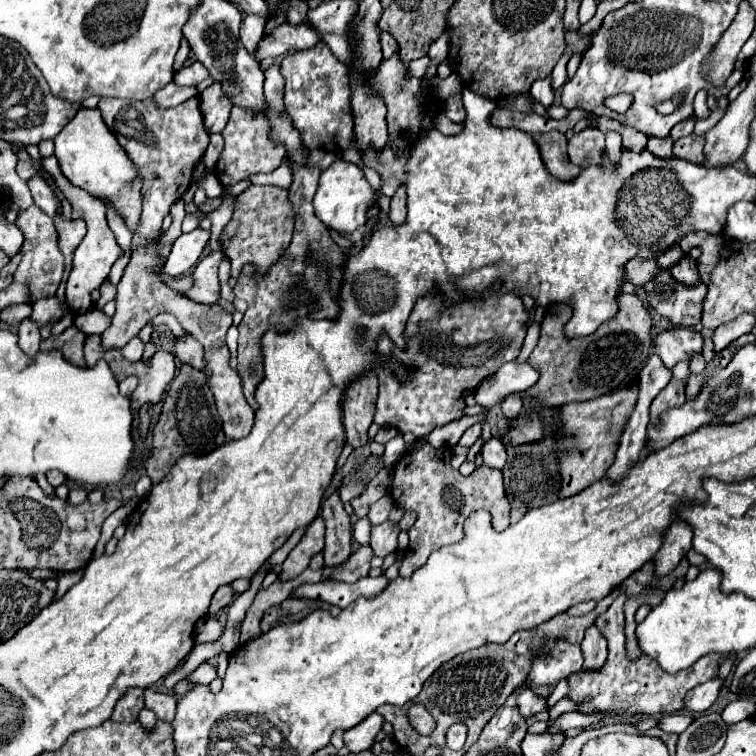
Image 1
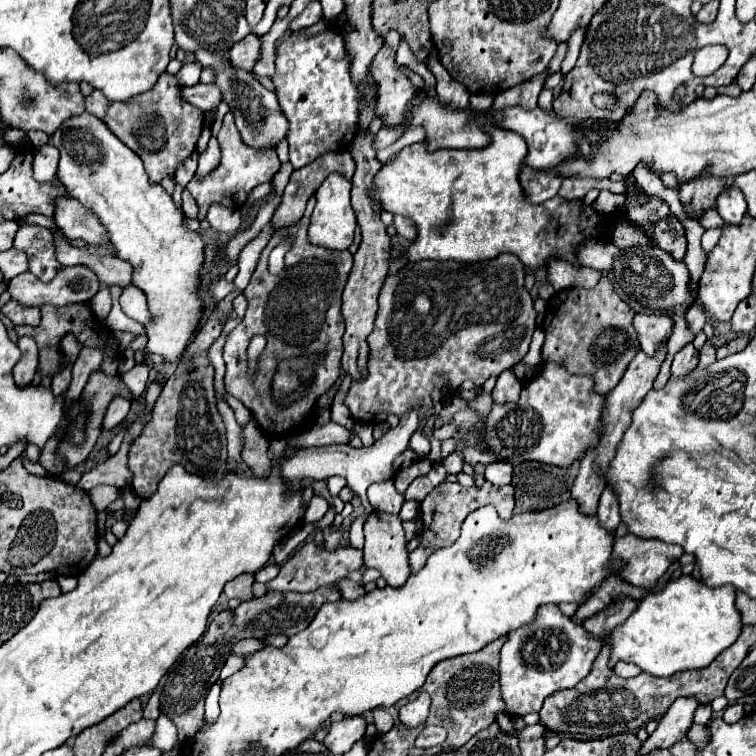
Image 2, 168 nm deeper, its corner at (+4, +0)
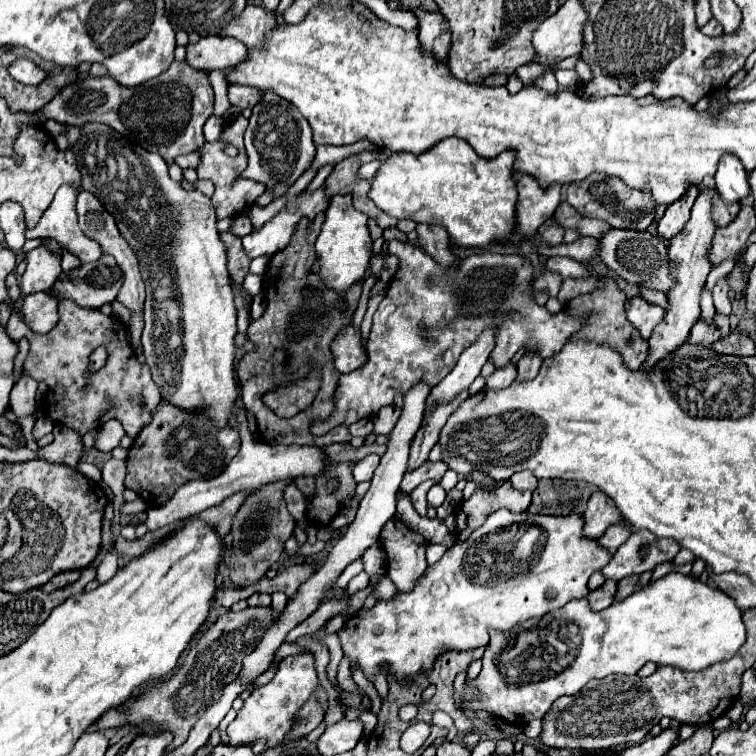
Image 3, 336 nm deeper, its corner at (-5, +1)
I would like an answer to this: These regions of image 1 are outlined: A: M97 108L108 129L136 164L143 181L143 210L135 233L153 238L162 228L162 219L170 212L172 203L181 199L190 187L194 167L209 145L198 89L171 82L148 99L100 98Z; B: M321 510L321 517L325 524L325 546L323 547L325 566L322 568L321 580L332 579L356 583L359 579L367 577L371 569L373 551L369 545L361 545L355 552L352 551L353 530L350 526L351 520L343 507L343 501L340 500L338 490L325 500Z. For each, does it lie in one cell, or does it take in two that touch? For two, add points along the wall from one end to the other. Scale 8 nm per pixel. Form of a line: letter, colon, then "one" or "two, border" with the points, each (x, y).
A: two, border (198, 96), (194, 95), (170, 107), (159, 106), (153, 100), (153, 97)
B: two, border (352, 551), (341, 564), (325, 566)

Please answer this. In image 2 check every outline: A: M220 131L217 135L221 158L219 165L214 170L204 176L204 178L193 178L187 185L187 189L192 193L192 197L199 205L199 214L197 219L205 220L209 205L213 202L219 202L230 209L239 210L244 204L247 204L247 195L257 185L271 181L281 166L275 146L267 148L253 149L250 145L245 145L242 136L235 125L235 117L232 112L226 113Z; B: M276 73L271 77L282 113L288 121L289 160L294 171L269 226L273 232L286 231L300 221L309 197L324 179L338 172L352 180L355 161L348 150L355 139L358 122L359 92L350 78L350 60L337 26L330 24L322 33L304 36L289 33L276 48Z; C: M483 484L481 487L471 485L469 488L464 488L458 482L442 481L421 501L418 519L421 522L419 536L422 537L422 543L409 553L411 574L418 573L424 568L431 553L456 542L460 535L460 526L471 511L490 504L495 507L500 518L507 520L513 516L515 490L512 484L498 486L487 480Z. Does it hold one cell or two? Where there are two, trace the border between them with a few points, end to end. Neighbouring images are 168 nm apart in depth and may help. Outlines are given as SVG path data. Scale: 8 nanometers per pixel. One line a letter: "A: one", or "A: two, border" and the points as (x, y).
A: one
B: two, border (347, 149), (328, 150), (314, 160), (294, 169)
C: one

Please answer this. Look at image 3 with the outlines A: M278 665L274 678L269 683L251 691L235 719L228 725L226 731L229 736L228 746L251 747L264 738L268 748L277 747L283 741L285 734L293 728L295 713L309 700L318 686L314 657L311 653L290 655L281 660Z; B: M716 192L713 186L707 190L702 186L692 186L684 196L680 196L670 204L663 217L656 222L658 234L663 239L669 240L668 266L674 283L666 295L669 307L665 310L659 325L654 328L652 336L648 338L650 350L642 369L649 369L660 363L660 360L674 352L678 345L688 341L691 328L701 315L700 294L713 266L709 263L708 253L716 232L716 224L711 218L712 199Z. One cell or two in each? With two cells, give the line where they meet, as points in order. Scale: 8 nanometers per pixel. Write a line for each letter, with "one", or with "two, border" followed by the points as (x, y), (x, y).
A: one
B: two, border (701, 187), (692, 203), (688, 219), (684, 223), (683, 228), (669, 241)

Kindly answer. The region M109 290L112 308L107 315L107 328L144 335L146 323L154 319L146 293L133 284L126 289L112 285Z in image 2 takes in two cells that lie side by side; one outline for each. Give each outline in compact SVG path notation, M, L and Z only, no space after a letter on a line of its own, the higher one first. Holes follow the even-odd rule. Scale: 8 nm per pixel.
M133 284L123 289L119 303L125 315L141 323L141 325L146 325L146 323L154 319L154 316L150 313L146 293Z
M112 285L109 286L109 290L112 299L112 308L107 315L107 328L109 328L109 330L127 331L136 335L144 335L145 325L141 325L141 323L134 321L134 319L127 317L122 306L120 306L119 298L123 289L117 285Z

